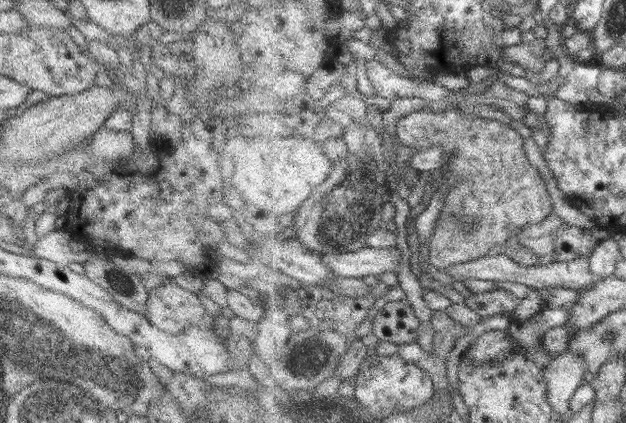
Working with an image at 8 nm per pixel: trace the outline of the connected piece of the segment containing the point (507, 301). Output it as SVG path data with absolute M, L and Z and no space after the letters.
M491 290L479 295L466 295L467 306L480 317L486 319L490 316L520 310L522 299L510 291Z

